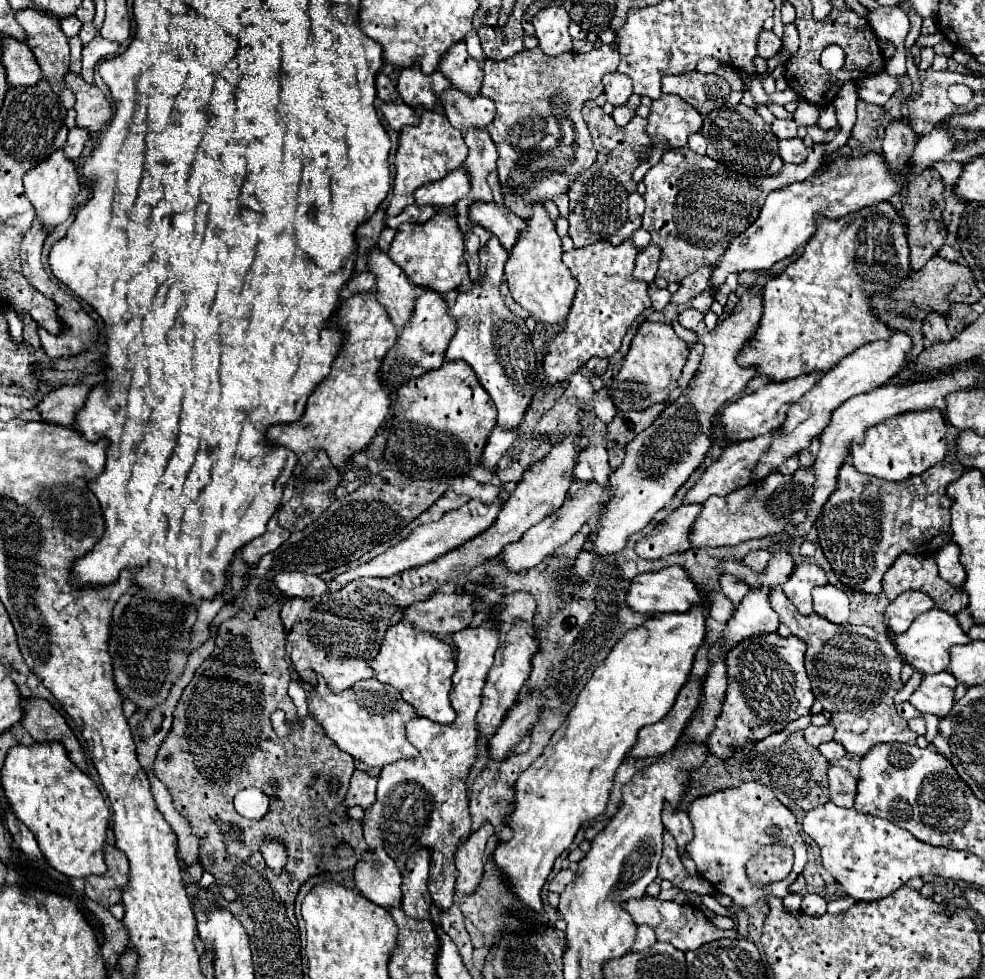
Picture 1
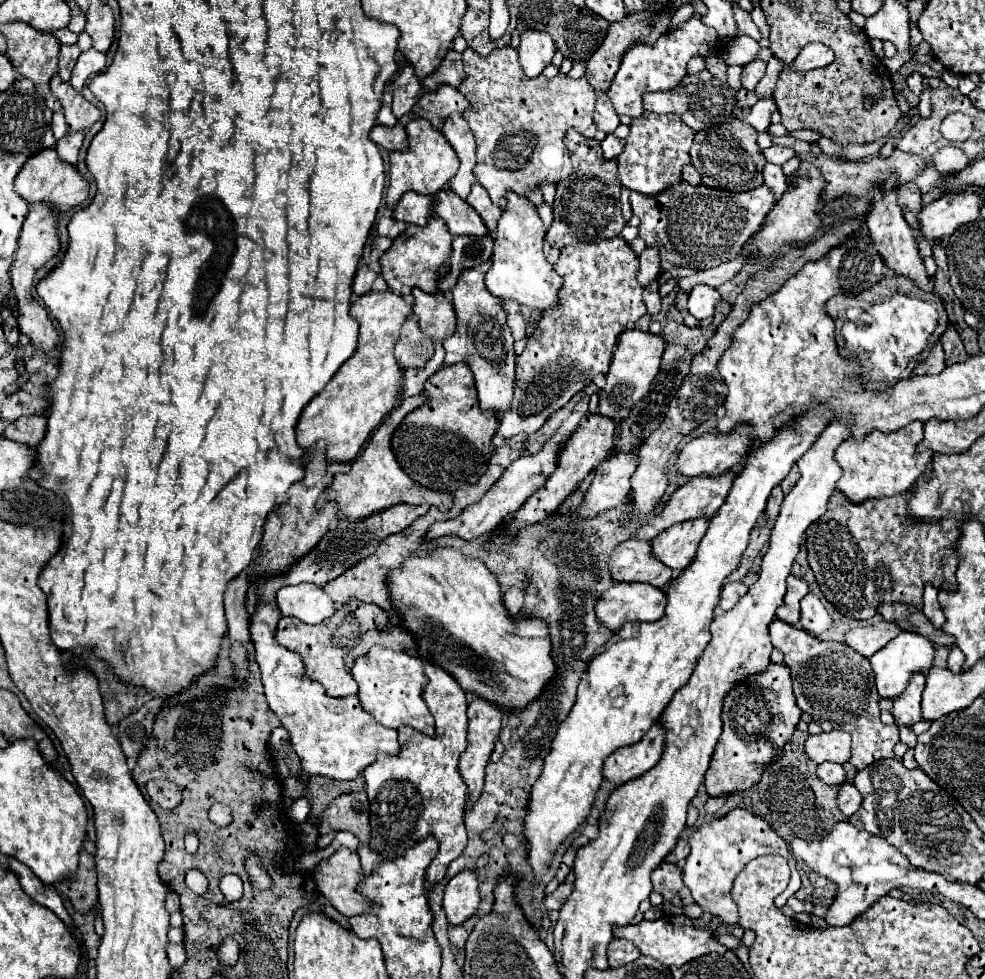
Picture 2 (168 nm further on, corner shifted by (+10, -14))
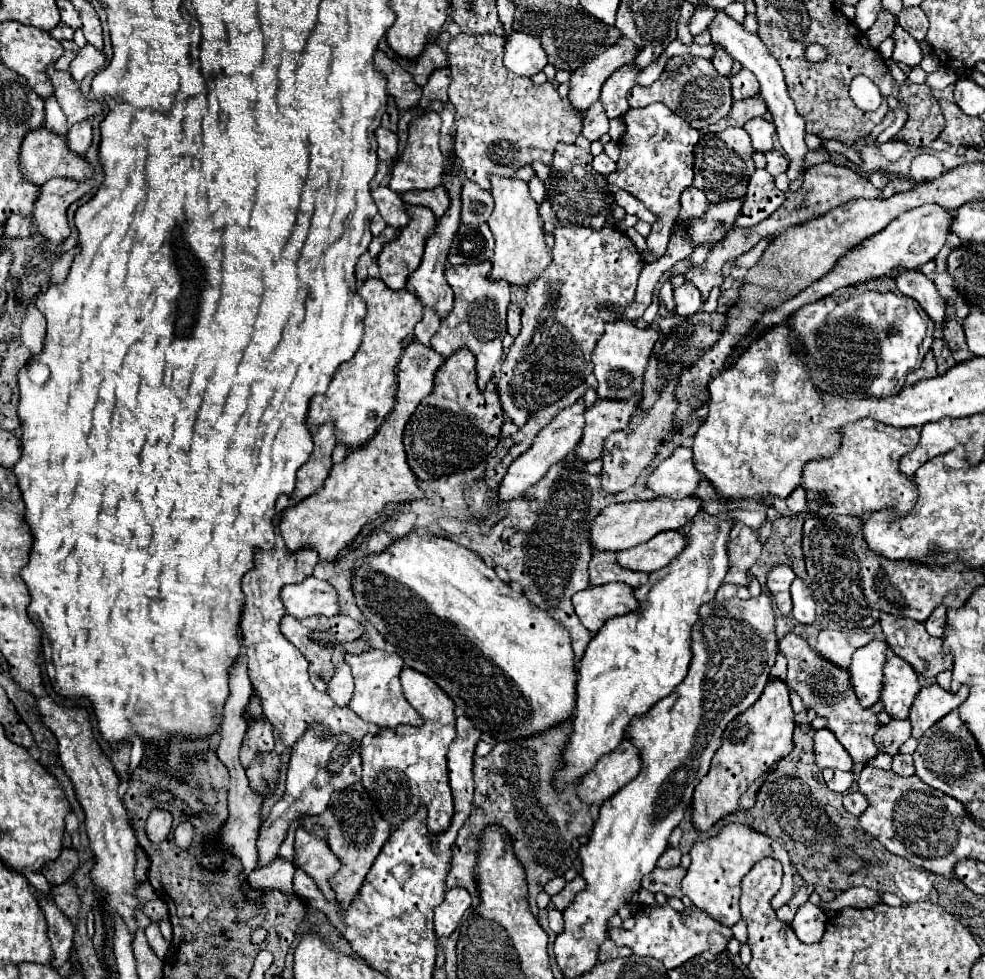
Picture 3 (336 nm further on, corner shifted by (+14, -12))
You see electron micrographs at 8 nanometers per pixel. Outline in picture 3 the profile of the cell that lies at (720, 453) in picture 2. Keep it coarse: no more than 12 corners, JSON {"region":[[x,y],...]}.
{"region":[[675,448],[645,486],[657,498],[687,498],[701,474],[691,448]]}

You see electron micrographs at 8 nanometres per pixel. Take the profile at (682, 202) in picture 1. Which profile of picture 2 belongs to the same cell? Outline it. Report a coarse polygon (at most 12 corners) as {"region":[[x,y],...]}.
{"region":[[681,180],[631,192],[663,272],[741,254],[779,196]]}

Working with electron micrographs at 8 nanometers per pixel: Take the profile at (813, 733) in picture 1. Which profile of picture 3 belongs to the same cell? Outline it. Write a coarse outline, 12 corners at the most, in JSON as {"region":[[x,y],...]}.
{"region":[[827,730],[815,732],[817,766],[853,770],[847,750]]}

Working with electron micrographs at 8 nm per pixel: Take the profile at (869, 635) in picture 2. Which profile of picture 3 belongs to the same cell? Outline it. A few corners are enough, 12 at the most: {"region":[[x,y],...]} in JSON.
{"region":[[821,630],[815,652],[847,668],[871,642],[867,630]]}

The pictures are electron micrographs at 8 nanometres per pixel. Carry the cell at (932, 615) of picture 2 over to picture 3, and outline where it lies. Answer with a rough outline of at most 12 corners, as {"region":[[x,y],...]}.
{"region":[[939,606],[925,628],[931,636],[943,638],[947,608]]}

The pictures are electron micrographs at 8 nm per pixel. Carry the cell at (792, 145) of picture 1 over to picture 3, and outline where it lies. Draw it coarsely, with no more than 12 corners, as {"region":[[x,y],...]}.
{"region":[[755,170],[735,226],[749,228],[785,202],[767,170]]}

